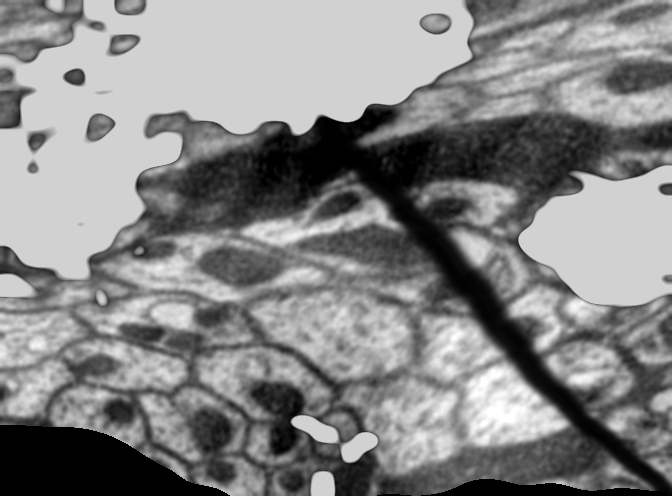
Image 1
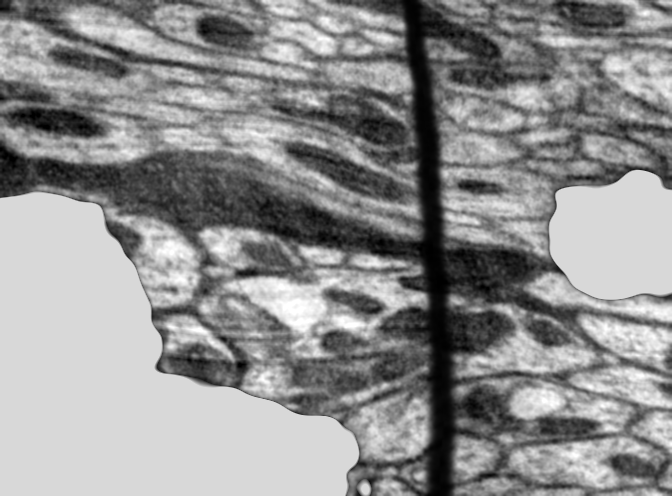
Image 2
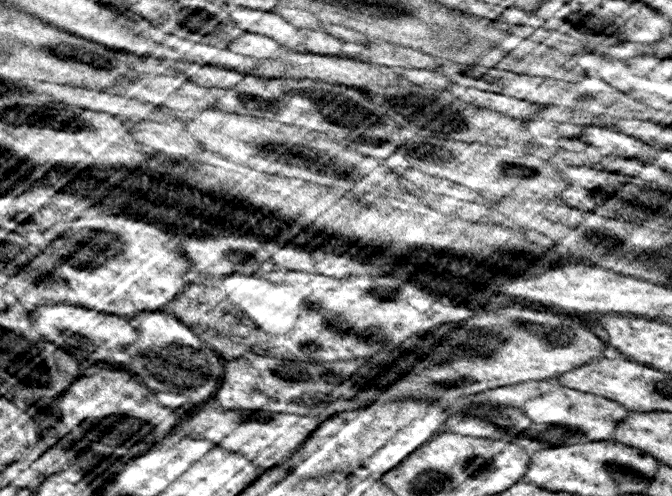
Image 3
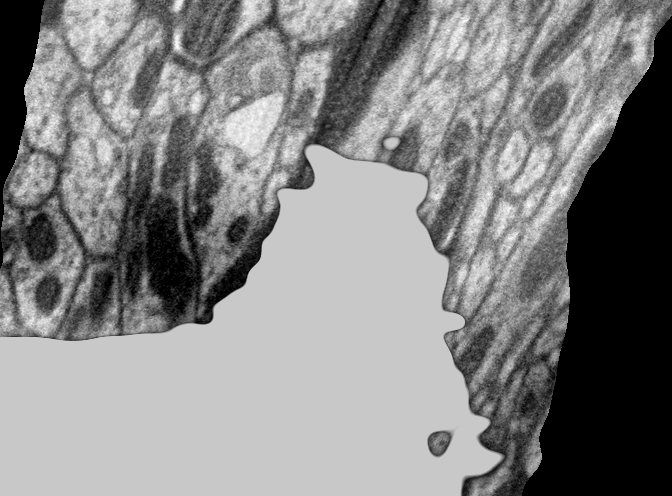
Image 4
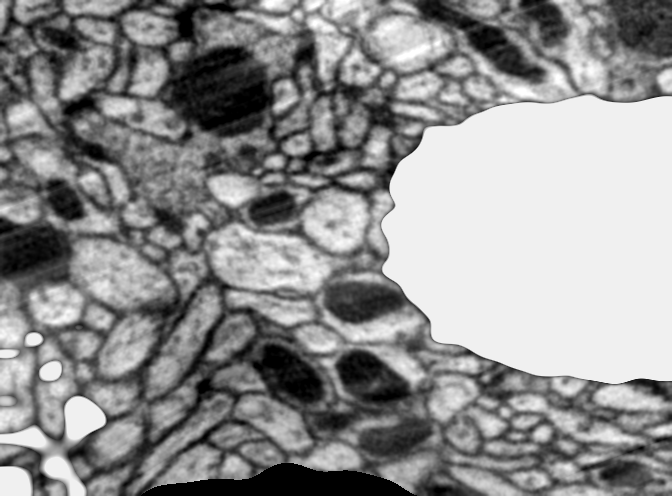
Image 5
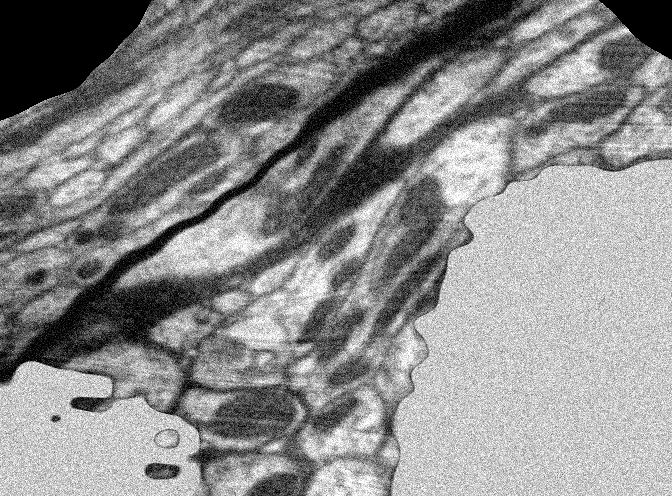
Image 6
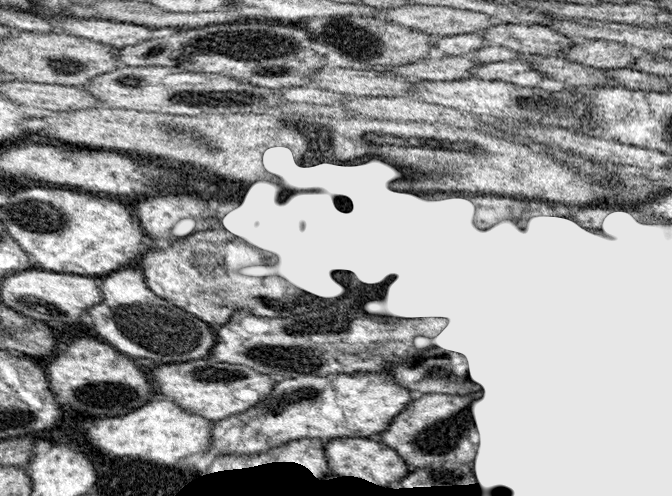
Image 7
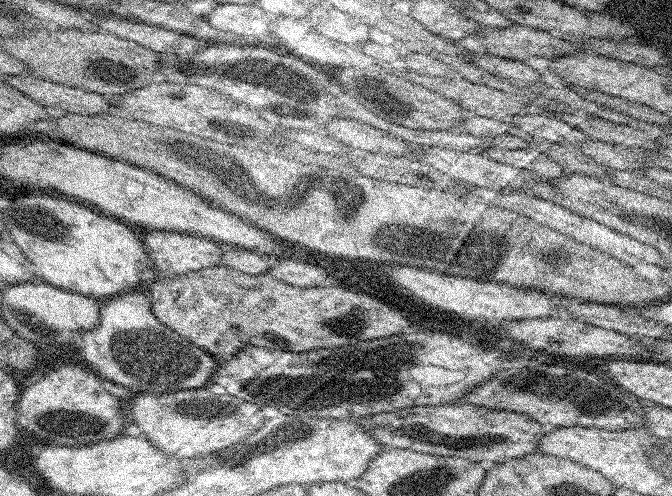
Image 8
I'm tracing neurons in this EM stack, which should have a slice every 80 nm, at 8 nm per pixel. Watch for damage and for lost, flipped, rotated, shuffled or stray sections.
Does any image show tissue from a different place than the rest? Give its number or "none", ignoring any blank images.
5

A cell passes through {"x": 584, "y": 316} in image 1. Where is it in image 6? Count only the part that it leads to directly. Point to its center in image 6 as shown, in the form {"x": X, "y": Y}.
{"x": 162, "y": 437}

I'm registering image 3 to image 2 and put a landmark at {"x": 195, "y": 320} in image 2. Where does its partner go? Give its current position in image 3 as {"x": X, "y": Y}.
{"x": 173, "y": 319}

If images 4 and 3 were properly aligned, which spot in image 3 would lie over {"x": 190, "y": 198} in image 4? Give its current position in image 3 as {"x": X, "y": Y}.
{"x": 356, "y": 349}

